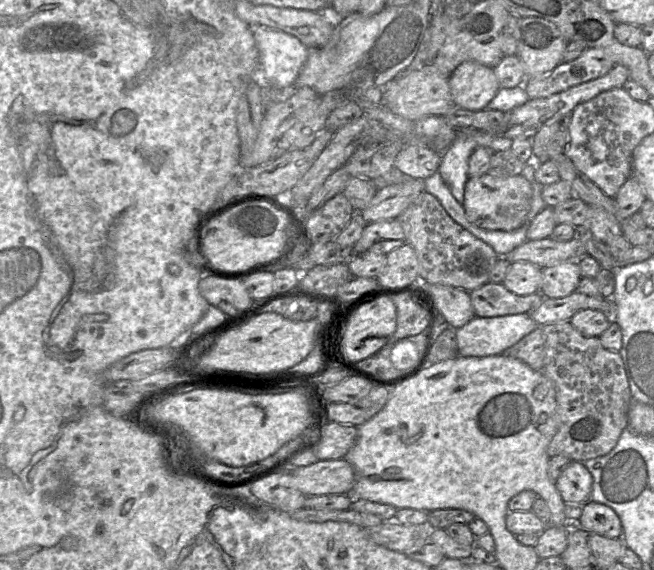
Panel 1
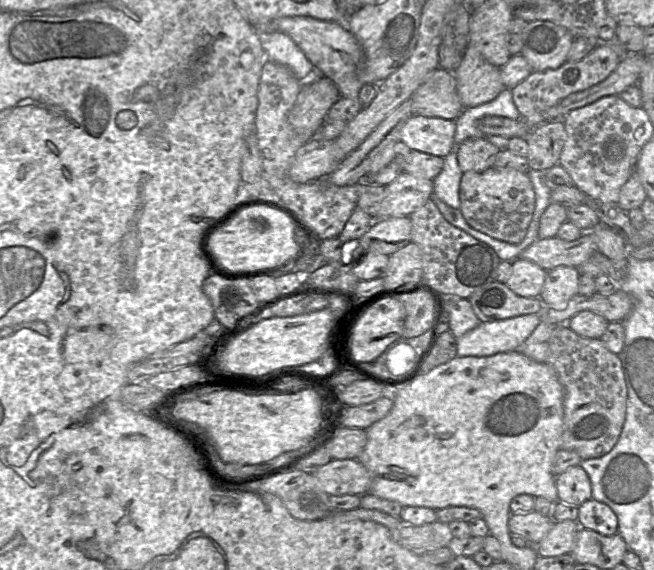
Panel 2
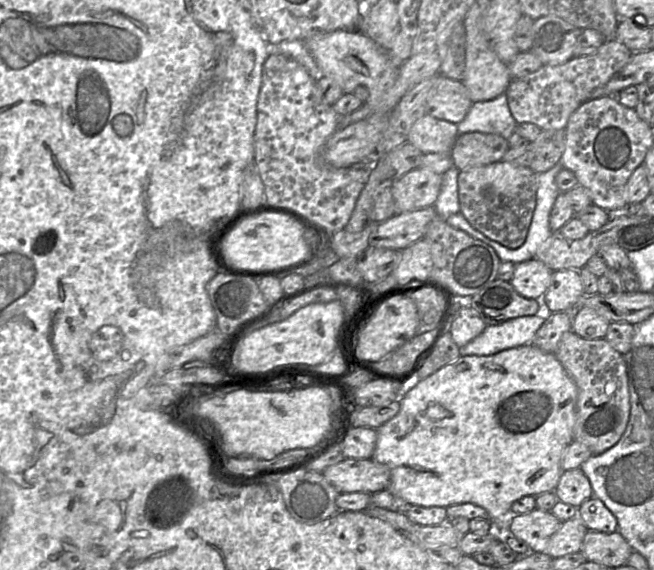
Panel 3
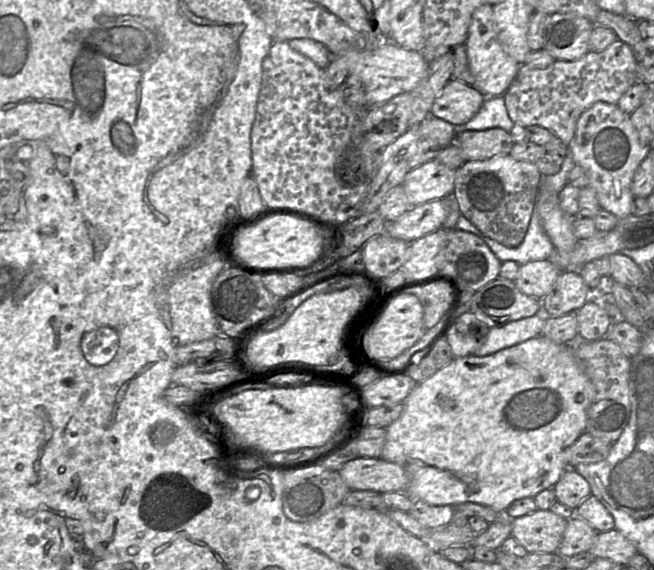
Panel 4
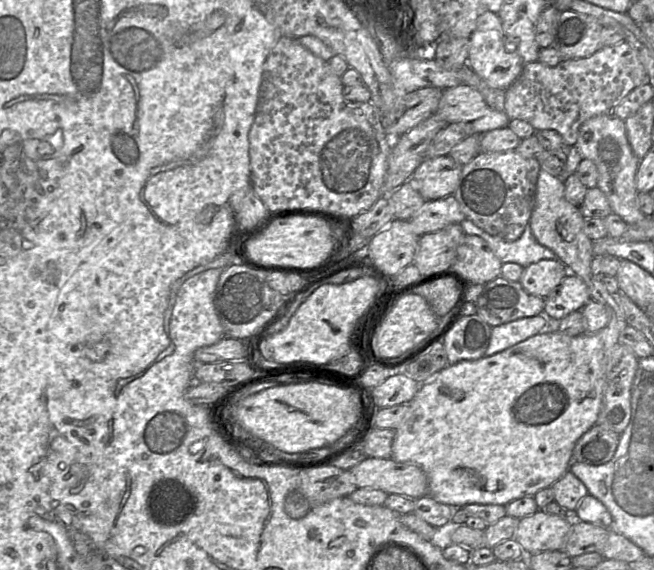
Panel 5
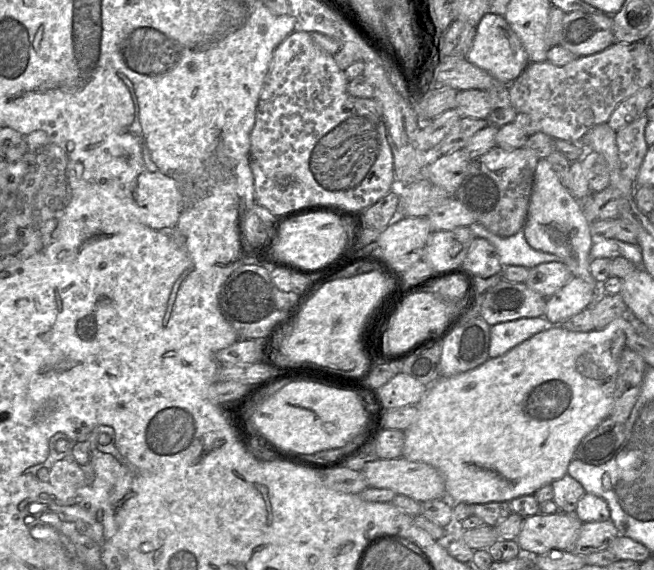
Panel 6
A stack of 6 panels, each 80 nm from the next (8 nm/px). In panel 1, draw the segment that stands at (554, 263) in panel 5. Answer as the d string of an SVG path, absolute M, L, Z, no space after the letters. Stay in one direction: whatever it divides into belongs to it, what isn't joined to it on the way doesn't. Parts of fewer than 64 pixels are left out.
M511 262L503 286L518 296L540 292L543 269L530 262Z

